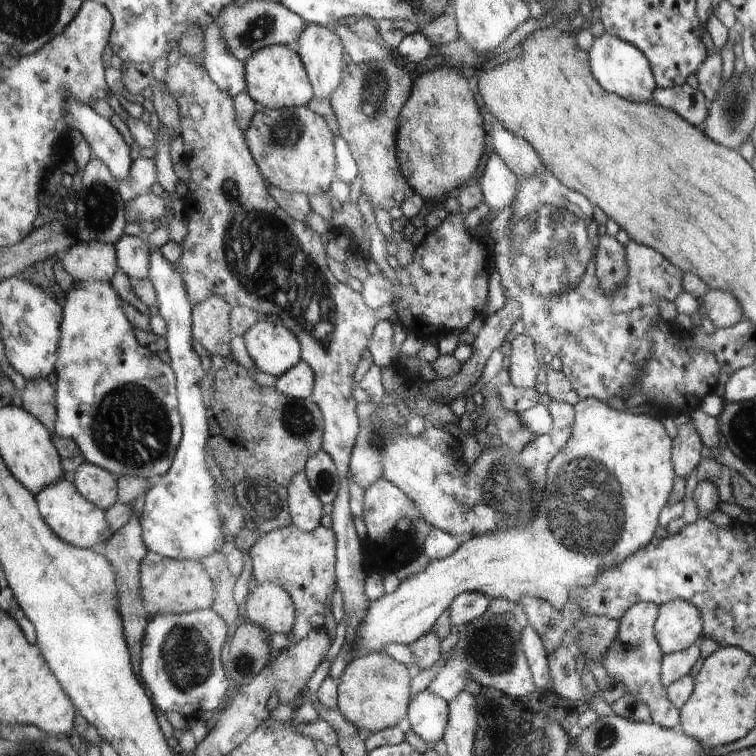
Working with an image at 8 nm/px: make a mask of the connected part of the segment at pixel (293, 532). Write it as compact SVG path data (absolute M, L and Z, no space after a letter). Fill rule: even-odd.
M292 524L279 527L270 533L261 534L248 554L253 565L252 580L257 584L276 583L296 600L296 628L288 635L290 648L305 639L312 631L325 629L328 613L332 609L332 596L336 587L336 534L332 528L319 527L315 531L300 531Z

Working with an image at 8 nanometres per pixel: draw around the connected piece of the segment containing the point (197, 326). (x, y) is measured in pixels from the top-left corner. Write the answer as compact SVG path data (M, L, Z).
M210 295L202 303L193 306L191 331L193 339L198 340L211 356L220 354L226 357L230 352L231 318L230 305L224 297Z

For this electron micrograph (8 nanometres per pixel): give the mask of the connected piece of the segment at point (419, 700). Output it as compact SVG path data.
M423 690L413 696L408 720L412 729L426 743L437 743L444 736L450 719L450 704L435 693Z

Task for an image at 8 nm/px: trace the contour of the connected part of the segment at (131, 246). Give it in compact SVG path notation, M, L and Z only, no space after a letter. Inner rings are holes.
M126 233L122 234L116 243L119 252L120 270L130 280L144 280L148 278L151 268L148 268L148 246L142 242L142 238Z

